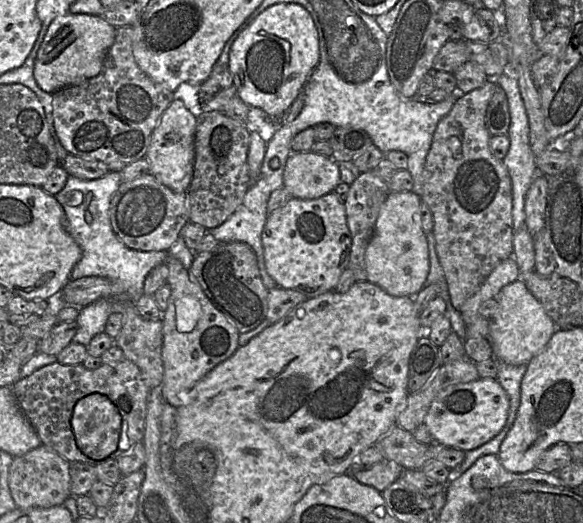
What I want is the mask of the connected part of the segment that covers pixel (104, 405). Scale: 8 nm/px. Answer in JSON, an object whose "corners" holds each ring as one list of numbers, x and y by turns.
{"corners":[[92,393,74,406,71,427,78,448,84,455,102,461,117,450,122,428,122,417,115,404,105,395]]}

